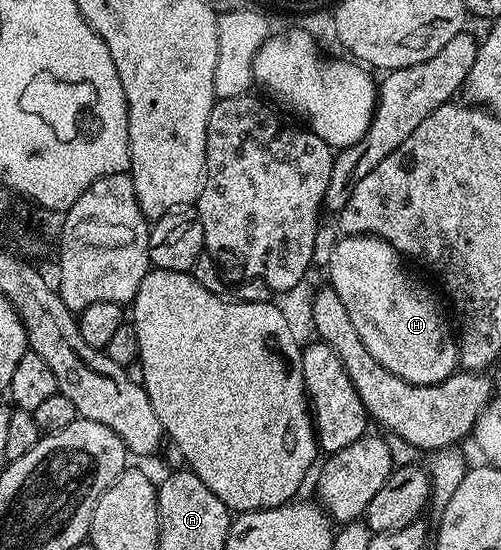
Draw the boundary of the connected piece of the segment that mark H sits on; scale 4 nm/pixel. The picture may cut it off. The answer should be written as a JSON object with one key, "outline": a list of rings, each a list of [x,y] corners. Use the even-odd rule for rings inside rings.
{"outline":[[[353,235],[339,238],[330,253],[328,285],[340,295],[372,359],[408,383],[435,385],[451,377],[460,365],[458,343],[433,291],[406,270],[402,254],[386,241]]]}

